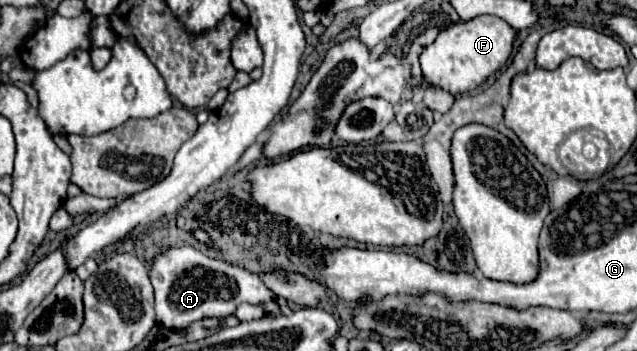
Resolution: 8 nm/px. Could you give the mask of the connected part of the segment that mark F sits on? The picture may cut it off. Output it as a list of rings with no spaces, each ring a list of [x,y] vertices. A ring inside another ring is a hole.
[[[478,16],[468,22],[452,24],[444,28],[438,34],[438,38],[422,50],[420,54],[422,84],[440,86],[448,90],[452,96],[460,96],[462,92],[474,90],[490,74],[494,74],[508,62],[514,38],[516,38],[514,28],[508,22],[500,20],[498,16]]]

